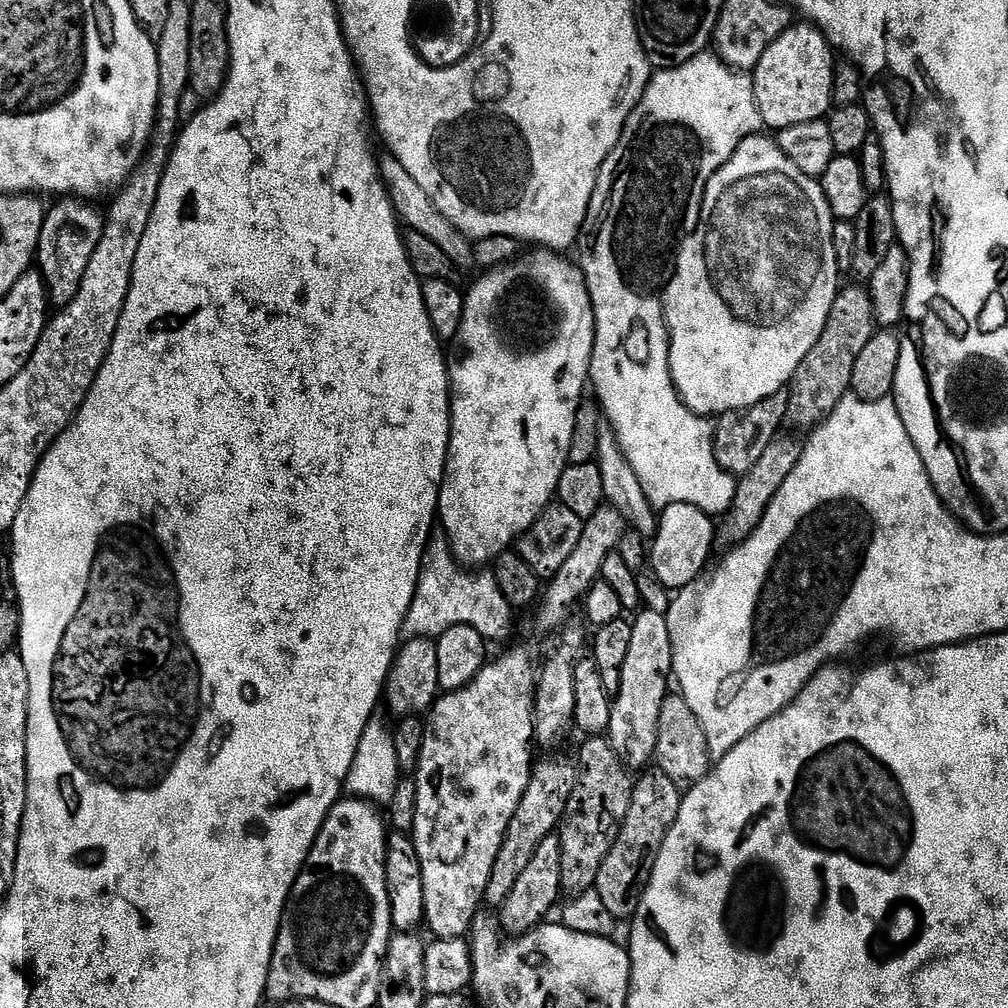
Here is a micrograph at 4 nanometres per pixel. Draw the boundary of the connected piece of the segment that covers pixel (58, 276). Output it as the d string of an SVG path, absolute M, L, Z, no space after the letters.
M64 198L61 204L49 207L44 214L44 229L40 235L40 244L36 248L36 260L42 269L44 282L48 290L51 303L56 306L63 306L72 301L72 297L78 294L82 286L82 278L86 274L86 266L98 246L98 242L104 233L104 220L90 208L87 203L76 198Z

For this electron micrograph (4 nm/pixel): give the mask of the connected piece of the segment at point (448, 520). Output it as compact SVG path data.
M536 250L533 256L523 256L485 271L481 275L484 277L472 289L467 289L460 333L451 345L452 353L449 351L446 356L452 398L452 437L448 447L448 461L444 467L444 481L440 487L438 524L448 538L448 546L453 556L464 566L484 566L495 561L497 556L509 551L534 526L544 509L553 503L558 482L569 465L570 438L574 438L576 411L580 408L581 400L585 399L584 387L587 389L590 384L592 351L596 342L596 315L583 272L573 261L571 264L570 261L563 260L560 257L563 255L552 250Z

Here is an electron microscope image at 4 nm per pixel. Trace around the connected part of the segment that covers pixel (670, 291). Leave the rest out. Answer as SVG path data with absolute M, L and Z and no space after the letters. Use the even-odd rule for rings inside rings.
M685 240L674 260L674 271L667 288L662 293L664 320L668 323L668 349L672 381L680 392L680 399L691 412L705 418L716 418L726 412L753 408L758 402L770 398L776 392L785 391L791 385L802 358L814 350L814 342L822 338L822 332L786 332L784 326L744 326L732 320L730 312L712 292L702 258L696 258L696 250Z

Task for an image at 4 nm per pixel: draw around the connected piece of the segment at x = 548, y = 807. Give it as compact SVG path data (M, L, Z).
M540 764L532 770L532 783L522 794L522 802L518 802L518 810L514 810L514 818L510 818L510 826L504 835L502 850L498 850L498 858L494 858L494 870L490 870L490 882L484 891L484 904L499 909L510 898L510 890L521 876L522 870L530 866L530 858L542 846L542 842L557 831L563 817L570 794L576 785L577 769L568 764Z

